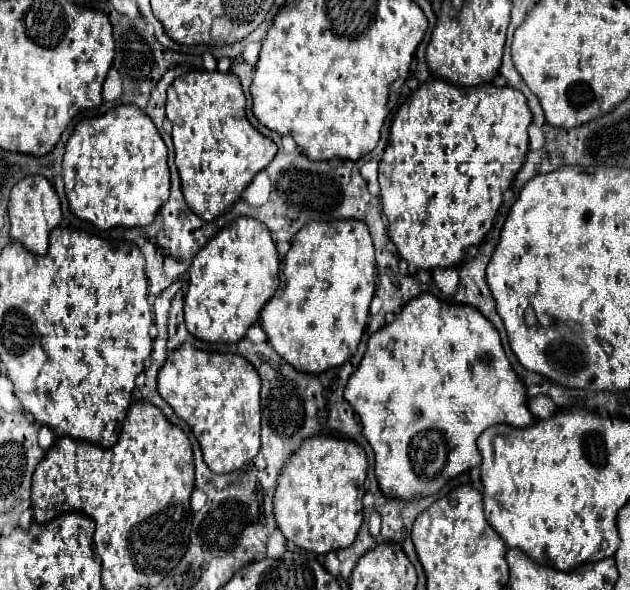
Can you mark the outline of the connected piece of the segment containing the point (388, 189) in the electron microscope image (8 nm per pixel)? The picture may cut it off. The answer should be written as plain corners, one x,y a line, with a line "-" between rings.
436,77
430,83
422,83
402,103
402,107
394,115
394,121
392,121
392,127
390,127
390,141
388,141
388,147
386,147
386,151
382,155
382,161
380,161
378,183
380,183
380,189
382,189
380,197
382,197
382,205
384,205
384,215
390,221
390,229
388,229
390,239
396,245
398,255
408,261
408,271
410,273
416,273
418,269
434,269
434,267
446,269
446,267
458,265
468,255
470,247
478,247
484,241
486,233
490,231
490,227
494,223
498,207
502,203
502,193
512,185
516,173
520,171
520,167
524,165
524,159
528,155
530,141
528,141
526,129
528,129
530,121
532,121
532,113
526,105
526,97
520,91
516,91
512,87
494,87
490,83
474,85
474,87
462,87
462,85
450,83
442,77

